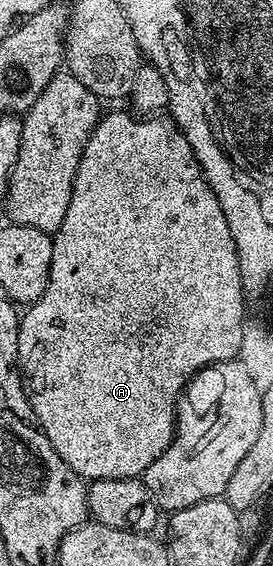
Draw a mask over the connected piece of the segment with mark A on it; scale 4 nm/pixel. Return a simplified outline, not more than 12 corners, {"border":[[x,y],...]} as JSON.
{"border":[[113,111],[20,316],[33,418],[144,476],[237,359],[227,217],[172,118]]}

